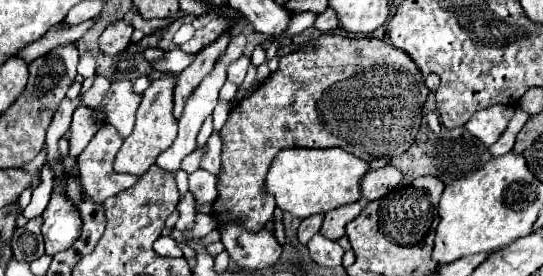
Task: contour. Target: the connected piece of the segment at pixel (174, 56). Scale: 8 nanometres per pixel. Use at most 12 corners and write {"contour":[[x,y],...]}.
{"contour":[[181,50],[165,52],[161,60],[149,62],[153,70],[179,74],[195,54]]}

